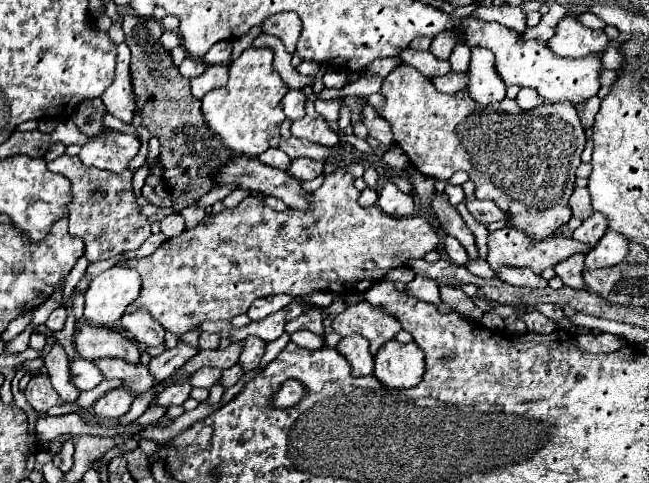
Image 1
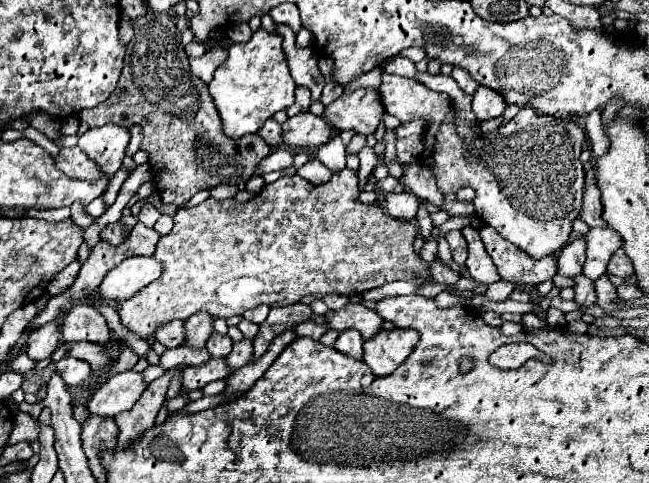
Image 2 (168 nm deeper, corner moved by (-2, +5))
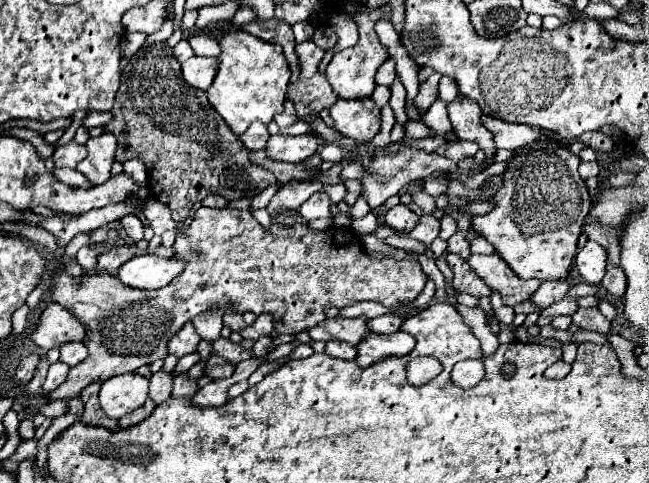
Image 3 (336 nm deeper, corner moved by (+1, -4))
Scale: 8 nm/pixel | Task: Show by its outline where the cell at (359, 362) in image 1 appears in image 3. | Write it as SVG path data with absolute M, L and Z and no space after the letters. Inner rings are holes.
M337 339L325 343L325 353L329 357L337 357L337 359L355 359L355 355L357 355L355 347L351 347L343 341L337 341Z

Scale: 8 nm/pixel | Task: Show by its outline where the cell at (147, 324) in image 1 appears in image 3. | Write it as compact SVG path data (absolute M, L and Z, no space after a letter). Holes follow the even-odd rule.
M187 323L187 325L169 341L169 353L171 353L171 355L177 355L177 357L195 353L199 341L201 341L201 337L195 333L193 323Z

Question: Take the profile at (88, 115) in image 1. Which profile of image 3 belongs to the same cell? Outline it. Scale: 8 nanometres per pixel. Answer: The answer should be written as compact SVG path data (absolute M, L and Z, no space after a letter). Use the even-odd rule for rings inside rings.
M155 43L147 49L139 49L125 67L125 71L121 73L121 87L115 97L115 105L111 109L115 117L105 125L105 129L117 137L115 161L123 163L133 157L141 159L149 167L147 171L151 183L149 185L151 197L167 205L173 221L177 223L185 221L193 205L203 201L207 195L221 195L227 201L233 201L243 197L255 197L269 185L277 183L271 171L253 165L249 161L249 153L241 153L243 143L237 139L235 133L231 133L223 117L219 117L219 113L211 109L207 95L199 93L195 87L183 81L179 69L181 69L179 61L173 57L171 47L167 47L165 43Z

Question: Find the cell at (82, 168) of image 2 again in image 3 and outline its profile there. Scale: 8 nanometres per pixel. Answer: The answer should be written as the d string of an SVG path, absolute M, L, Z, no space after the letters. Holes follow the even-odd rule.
M73 139L69 143L65 143L65 145L55 147L55 153L53 153L55 167L69 167L69 169L75 169L77 163L83 161L83 157L87 157L85 145L75 143Z

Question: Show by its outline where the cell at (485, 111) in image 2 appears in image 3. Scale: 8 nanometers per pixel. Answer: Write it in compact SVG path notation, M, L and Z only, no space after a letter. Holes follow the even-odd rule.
M483 117L481 123L495 135L495 145L499 149L523 149L525 145L539 141L541 137L541 131L527 125L509 125L505 121L495 121L491 117Z

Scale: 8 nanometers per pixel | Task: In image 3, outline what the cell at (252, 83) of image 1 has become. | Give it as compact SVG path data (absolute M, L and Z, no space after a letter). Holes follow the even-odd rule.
M237 29L221 35L217 43L221 47L221 55L217 57L217 73L213 85L207 89L207 99L213 109L237 135L245 133L245 129L255 119L263 121L265 125L271 123L273 117L283 111L285 91L291 77L283 49L279 49L275 43L265 43L257 37L249 37L249 33Z

